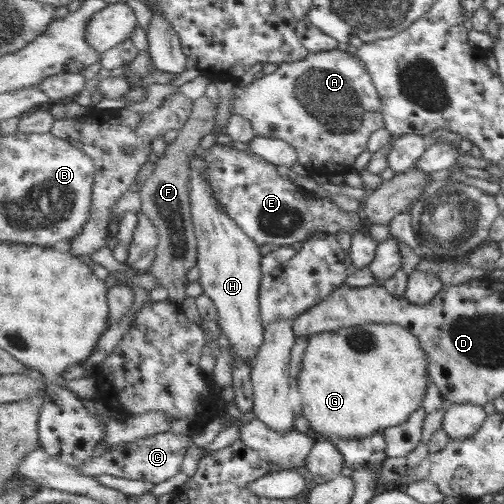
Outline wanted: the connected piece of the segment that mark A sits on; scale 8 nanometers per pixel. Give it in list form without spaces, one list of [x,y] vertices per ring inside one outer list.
[[[331,50],[310,53],[307,59],[299,62],[284,62],[275,71],[263,77],[256,76],[248,87],[234,84],[233,108],[230,116],[240,116],[249,120],[259,136],[286,140],[295,147],[298,162],[309,172],[326,176],[345,176],[354,172],[353,164],[359,154],[368,150],[371,135],[386,126],[383,117],[383,104],[378,87],[372,81],[370,71],[354,51]]]

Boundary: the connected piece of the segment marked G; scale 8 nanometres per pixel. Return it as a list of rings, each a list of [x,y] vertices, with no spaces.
[[[370,322],[361,326],[312,334],[297,378],[302,397],[303,415],[311,428],[331,439],[357,439],[383,432],[390,426],[403,424],[413,412],[423,407],[431,382],[426,351],[422,342],[406,327],[398,324]]]

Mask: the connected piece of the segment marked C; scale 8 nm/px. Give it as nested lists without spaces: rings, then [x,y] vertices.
[[[167,431],[135,442],[120,444],[115,449],[111,447],[98,458],[91,458],[85,464],[75,467],[75,470],[79,471],[79,474],[83,474],[85,478],[99,479],[101,474],[109,474],[115,478],[143,480],[156,485],[182,472],[181,464],[185,460],[185,454],[187,454],[190,444],[190,434],[175,434]]]

